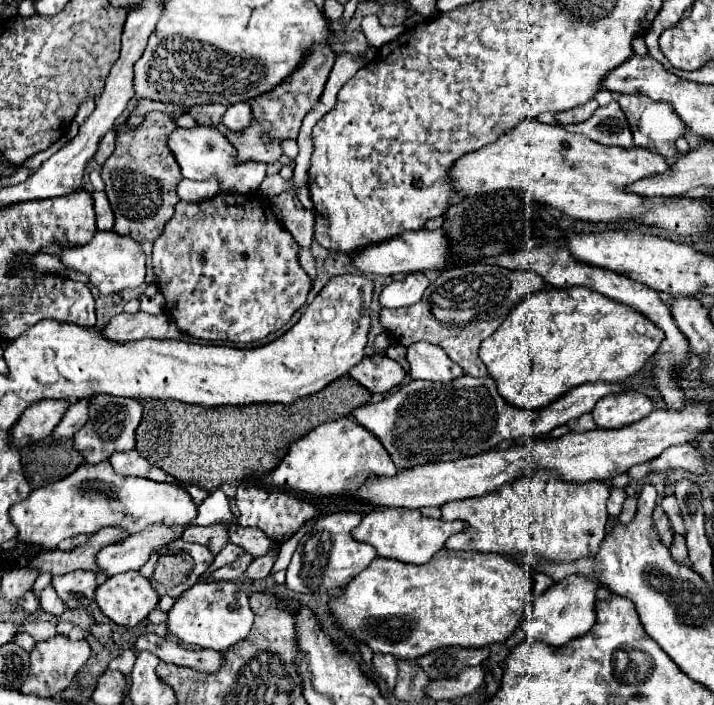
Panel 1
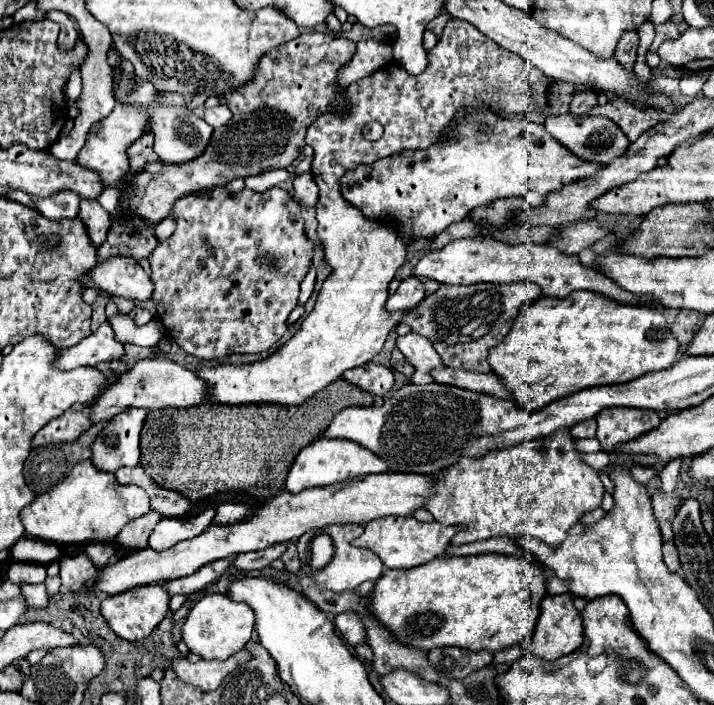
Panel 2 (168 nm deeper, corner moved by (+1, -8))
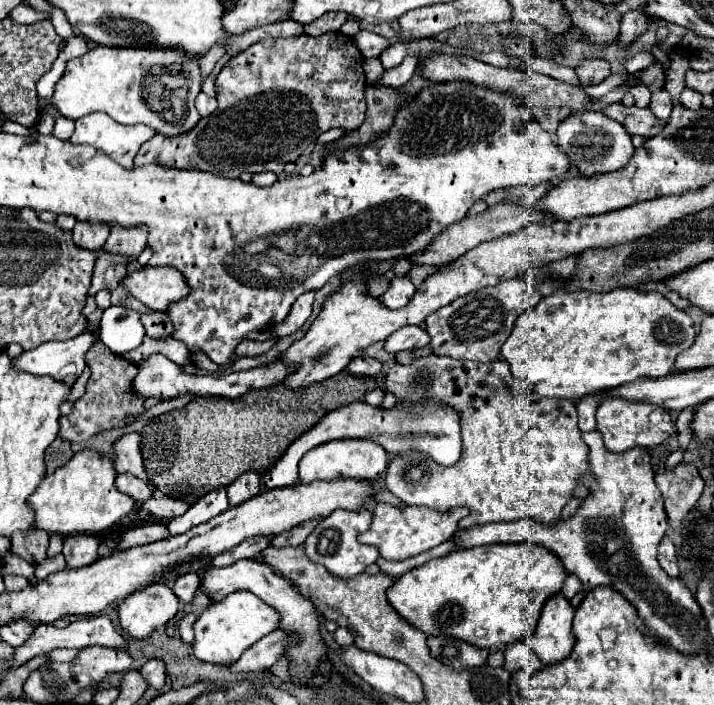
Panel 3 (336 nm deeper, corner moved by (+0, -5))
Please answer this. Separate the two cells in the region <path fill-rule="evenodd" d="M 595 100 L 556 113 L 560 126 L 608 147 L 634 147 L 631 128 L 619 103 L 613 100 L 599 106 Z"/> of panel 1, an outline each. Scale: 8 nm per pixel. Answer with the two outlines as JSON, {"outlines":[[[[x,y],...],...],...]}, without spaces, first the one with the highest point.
{"outlines":[[[[592,98],[577,107],[556,113],[556,119],[558,119],[560,126],[566,127],[589,119],[590,115],[593,115],[594,111],[600,107],[595,100]]],[[[614,100],[598,107],[586,121],[571,124],[566,129],[608,147],[634,147],[631,128],[619,103]]]]}

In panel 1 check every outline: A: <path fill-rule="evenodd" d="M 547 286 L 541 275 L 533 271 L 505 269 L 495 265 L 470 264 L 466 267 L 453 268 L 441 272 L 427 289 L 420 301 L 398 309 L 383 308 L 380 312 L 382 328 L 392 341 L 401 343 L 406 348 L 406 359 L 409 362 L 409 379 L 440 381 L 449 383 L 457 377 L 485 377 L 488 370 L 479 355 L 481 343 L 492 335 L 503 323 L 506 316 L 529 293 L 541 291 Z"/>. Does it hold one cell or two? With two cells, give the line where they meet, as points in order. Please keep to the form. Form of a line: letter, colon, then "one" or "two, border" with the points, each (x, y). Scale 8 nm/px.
A: two, border (406, 348), (416, 340), (426, 340), (438, 344), (465, 374)

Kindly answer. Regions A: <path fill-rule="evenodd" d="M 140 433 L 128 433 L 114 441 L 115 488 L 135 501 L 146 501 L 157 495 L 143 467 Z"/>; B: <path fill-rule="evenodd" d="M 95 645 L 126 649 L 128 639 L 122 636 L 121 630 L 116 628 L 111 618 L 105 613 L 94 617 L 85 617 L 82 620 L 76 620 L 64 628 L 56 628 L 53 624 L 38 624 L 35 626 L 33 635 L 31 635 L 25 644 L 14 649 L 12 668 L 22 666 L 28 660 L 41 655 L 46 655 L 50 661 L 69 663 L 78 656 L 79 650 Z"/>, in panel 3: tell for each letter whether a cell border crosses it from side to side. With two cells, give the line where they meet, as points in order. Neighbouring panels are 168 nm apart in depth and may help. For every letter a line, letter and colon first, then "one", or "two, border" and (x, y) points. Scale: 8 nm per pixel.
A: two, border (116, 473), (132, 473), (149, 483)
B: two, border (79, 649), (75, 647), (58, 647), (52, 649), (46, 655)

